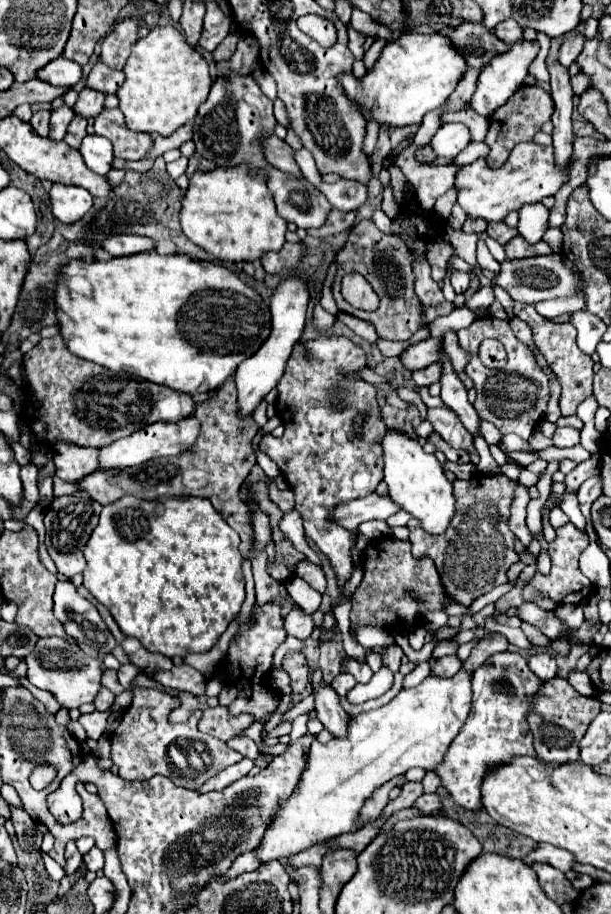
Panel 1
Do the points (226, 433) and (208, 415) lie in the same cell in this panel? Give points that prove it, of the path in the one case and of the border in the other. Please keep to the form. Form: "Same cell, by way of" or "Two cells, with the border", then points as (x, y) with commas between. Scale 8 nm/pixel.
Same cell, by way of (221, 420)

